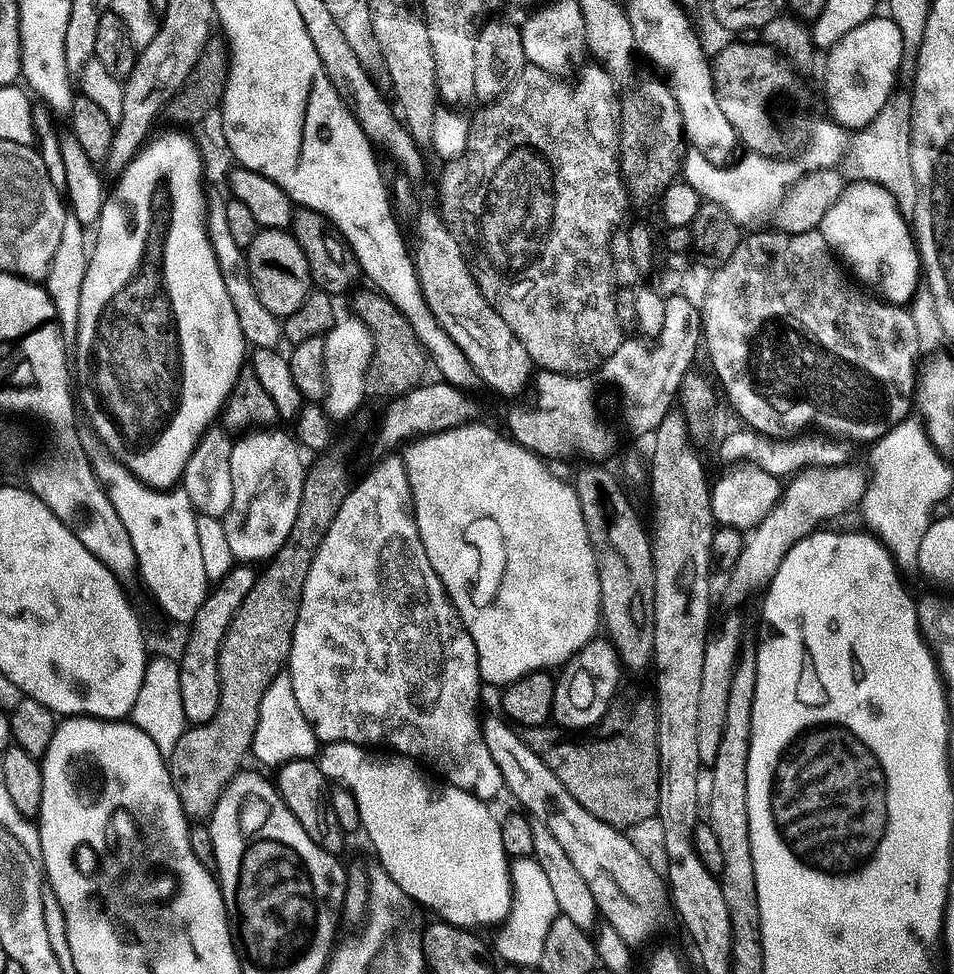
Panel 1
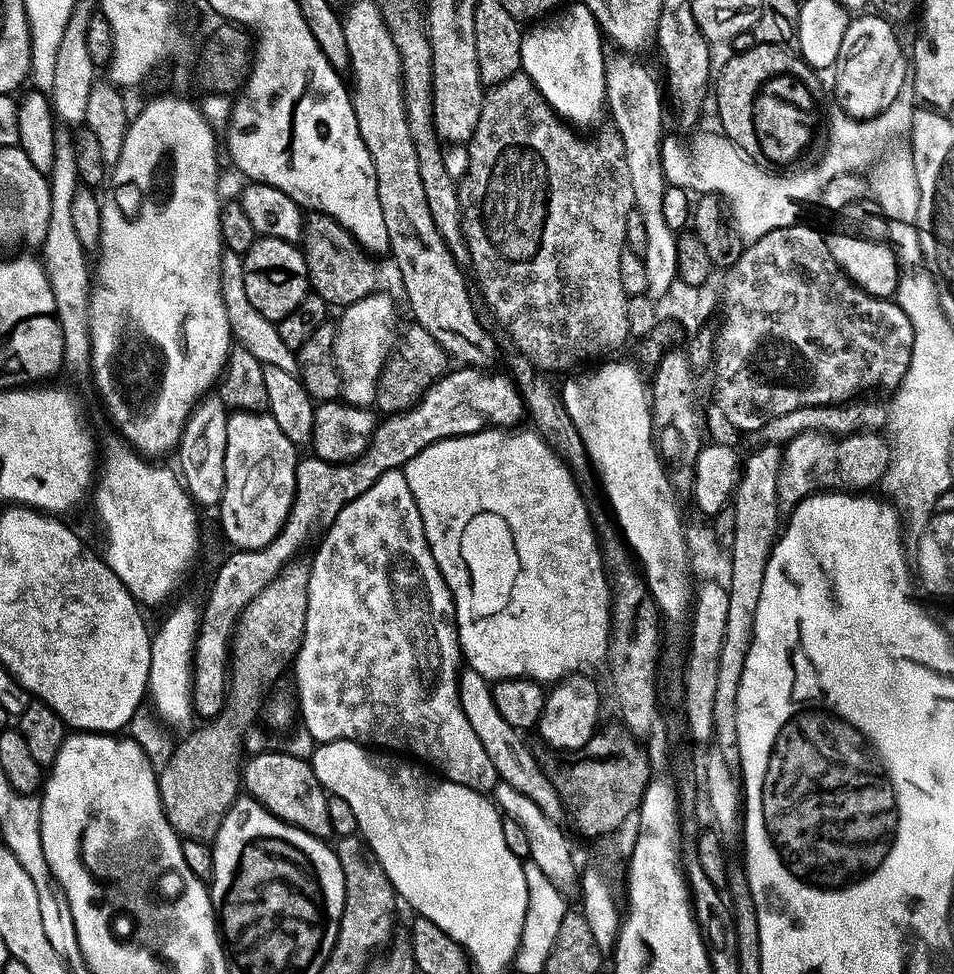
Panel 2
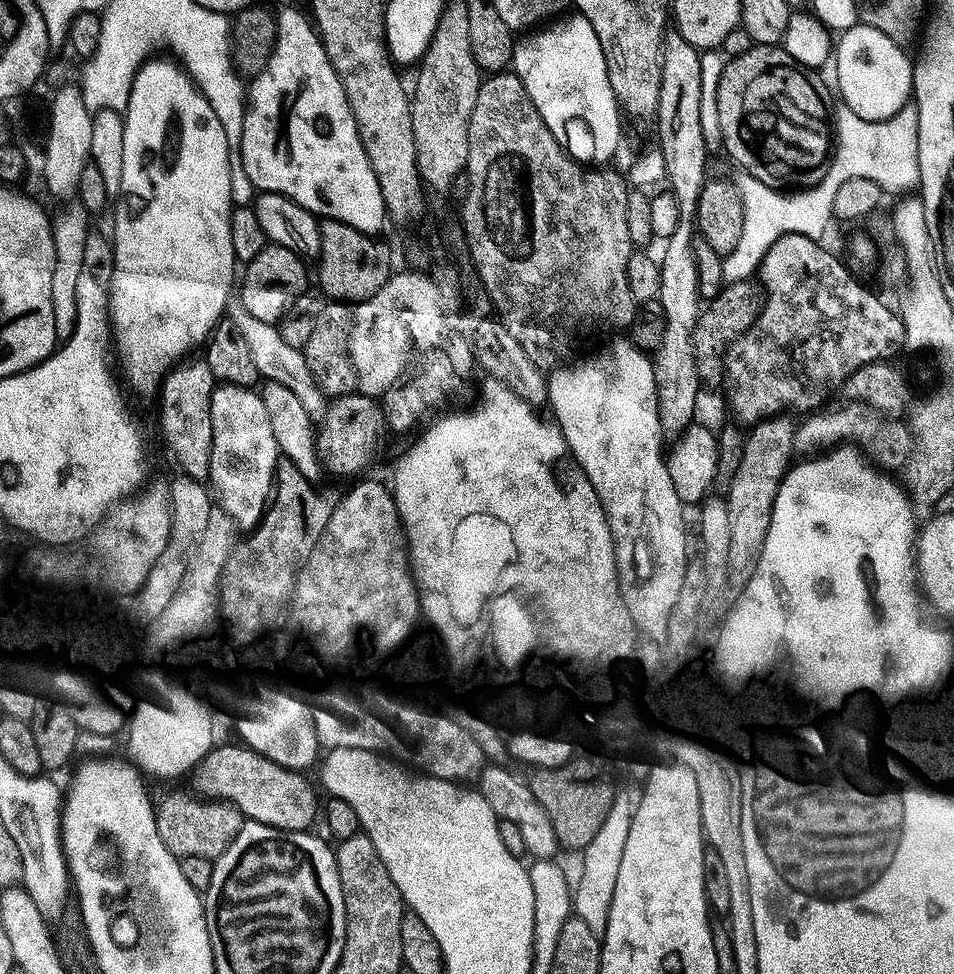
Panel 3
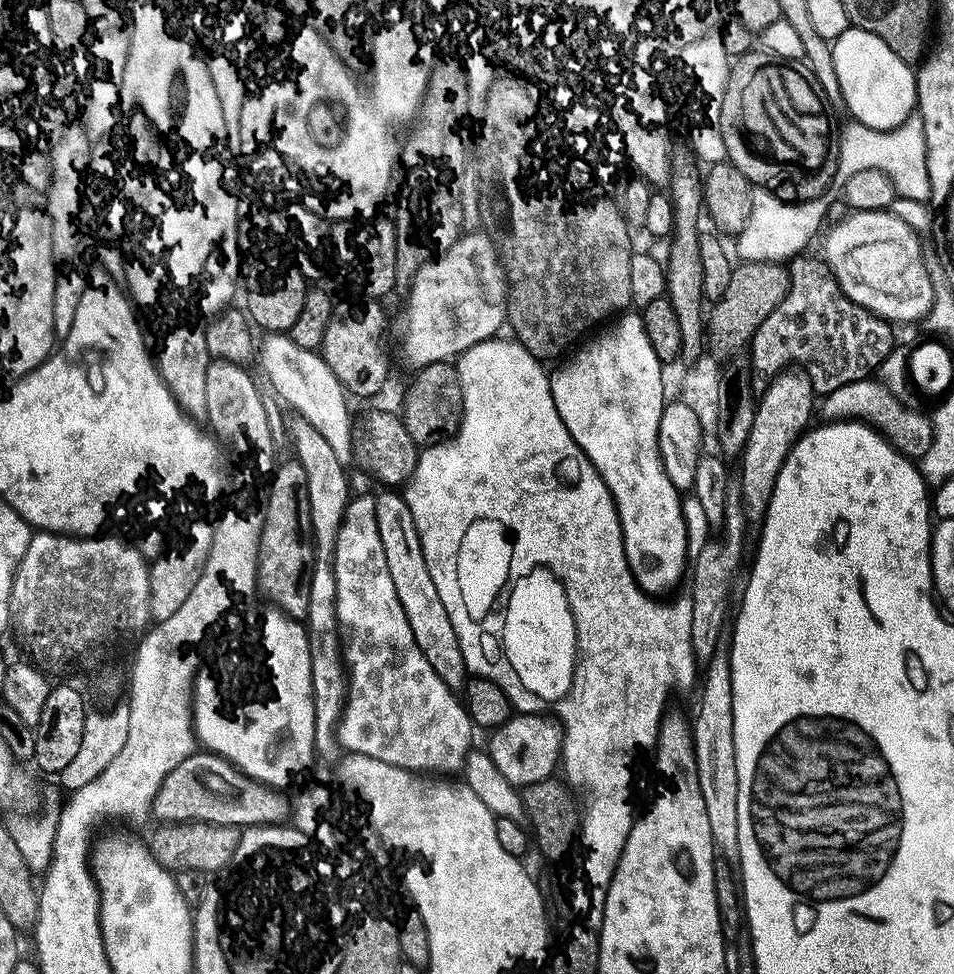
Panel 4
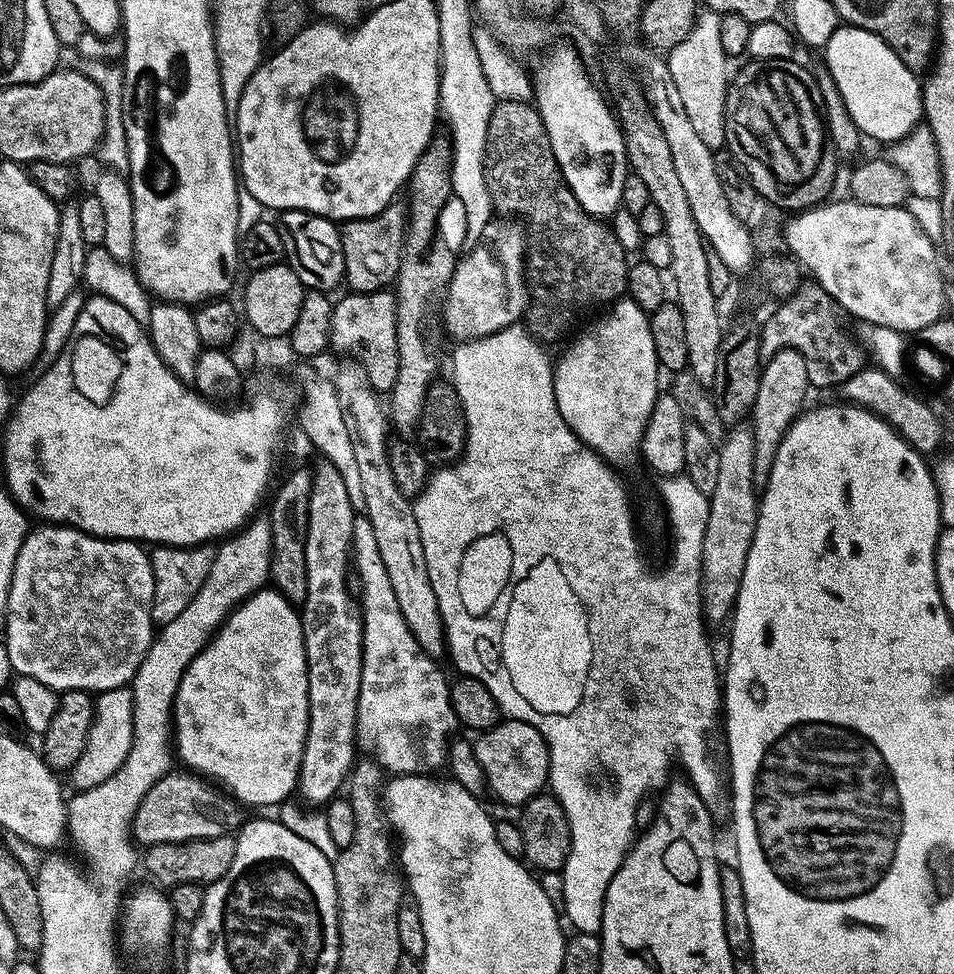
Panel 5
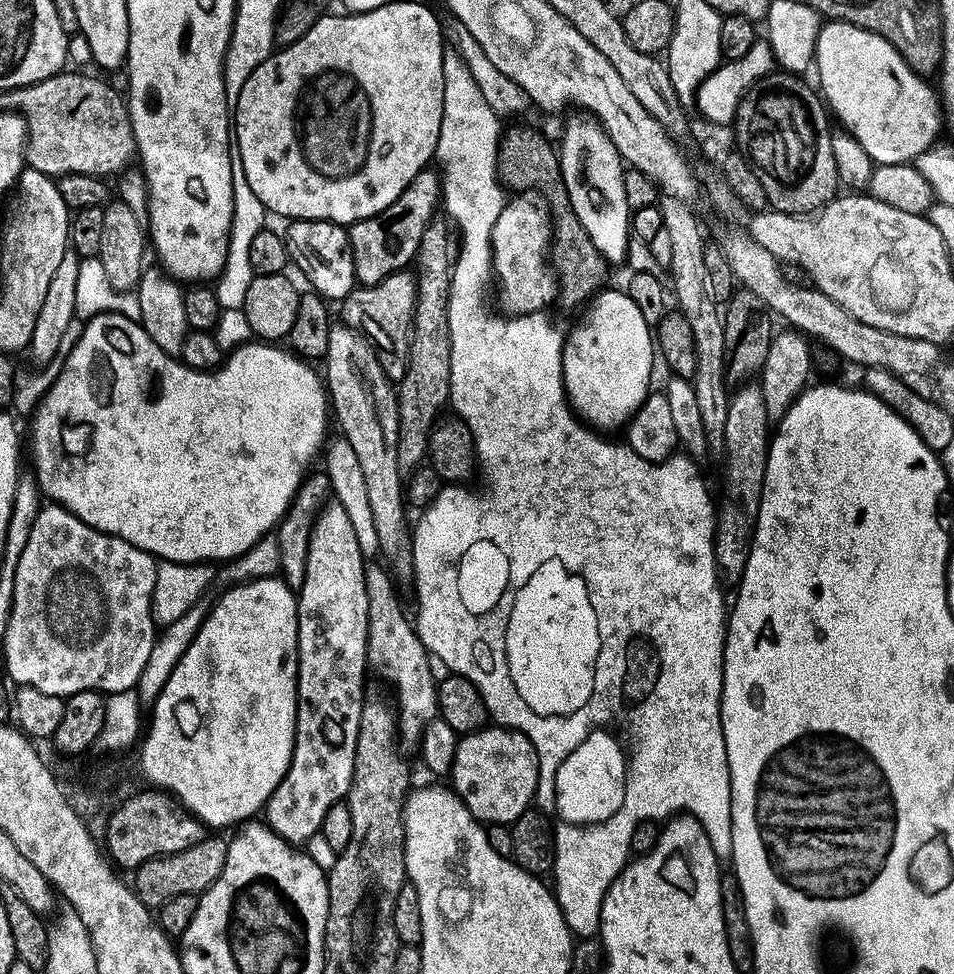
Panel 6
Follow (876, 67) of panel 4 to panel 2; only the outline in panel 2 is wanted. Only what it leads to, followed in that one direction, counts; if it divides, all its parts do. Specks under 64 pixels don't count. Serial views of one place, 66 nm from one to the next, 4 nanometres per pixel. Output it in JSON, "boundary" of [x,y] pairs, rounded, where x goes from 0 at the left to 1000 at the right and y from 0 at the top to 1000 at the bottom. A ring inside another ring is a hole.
{"boundary":[[[903,15],[890,24],[881,63],[874,71],[876,99],[894,124],[917,123],[927,117],[941,101],[953,66],[950,53],[943,50],[943,41],[935,30],[938,28],[926,15],[910,15]]]}

